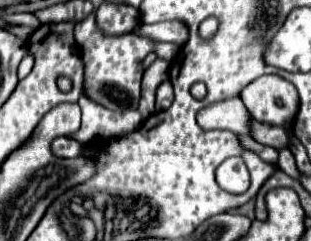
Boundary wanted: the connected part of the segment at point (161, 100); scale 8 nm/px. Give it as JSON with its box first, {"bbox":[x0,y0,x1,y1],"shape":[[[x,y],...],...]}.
{"bbox":[156,81,174,111],"shape":[[[170,81],[162,83],[162,87],[158,87],[158,93],[156,93],[156,111],[164,111],[172,105],[172,99],[174,99],[174,91],[170,87]]]}

